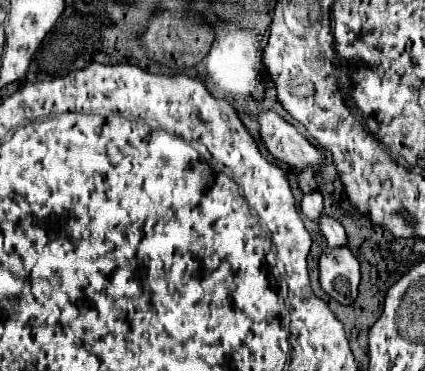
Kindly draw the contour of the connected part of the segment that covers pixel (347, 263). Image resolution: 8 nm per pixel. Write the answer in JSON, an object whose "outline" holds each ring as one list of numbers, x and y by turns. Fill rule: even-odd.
{"outline":[[348,248,324,250,320,256,320,284,340,304,352,304,358,298,360,264]]}

